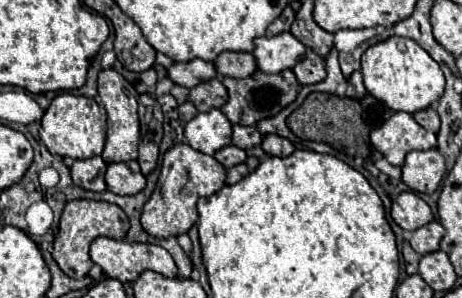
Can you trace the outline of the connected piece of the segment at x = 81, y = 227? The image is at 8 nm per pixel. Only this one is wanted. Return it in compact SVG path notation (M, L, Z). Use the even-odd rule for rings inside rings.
M71 200L65 204L63 214L61 214L59 232L53 244L53 252L51 252L53 260L69 278L85 278L93 266L89 258L91 242L99 236L123 240L127 230L129 230L129 218L117 204L97 202L97 200Z

